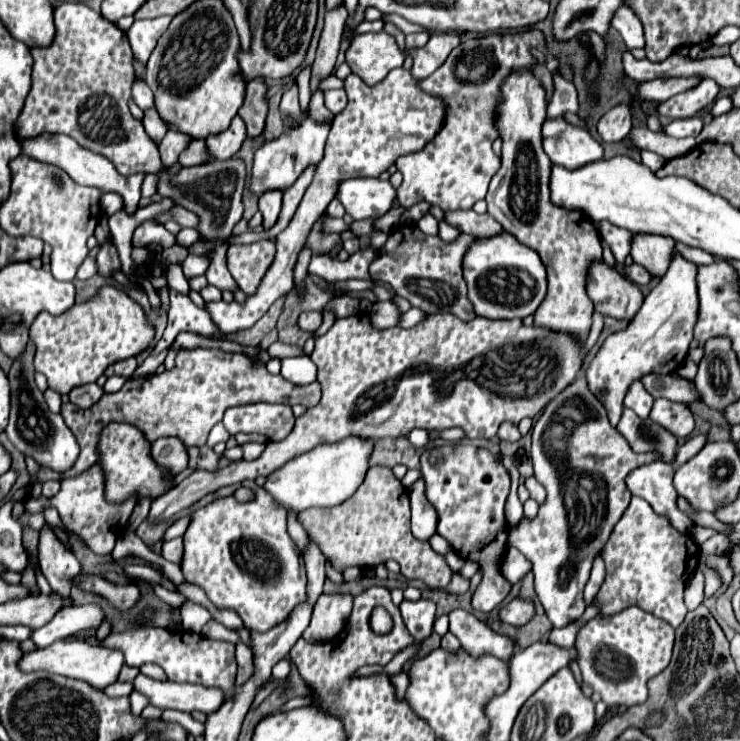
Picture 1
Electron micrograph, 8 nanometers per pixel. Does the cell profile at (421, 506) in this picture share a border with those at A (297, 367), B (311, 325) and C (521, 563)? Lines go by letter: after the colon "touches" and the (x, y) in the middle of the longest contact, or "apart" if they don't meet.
A: apart
B: apart
C: apart

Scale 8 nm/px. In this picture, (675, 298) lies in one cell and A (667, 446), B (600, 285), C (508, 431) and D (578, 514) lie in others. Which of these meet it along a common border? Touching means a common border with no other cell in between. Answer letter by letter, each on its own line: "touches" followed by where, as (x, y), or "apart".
A: touches (620, 417)
B: touches (637, 311)
C: apart
D: touches (599, 401)

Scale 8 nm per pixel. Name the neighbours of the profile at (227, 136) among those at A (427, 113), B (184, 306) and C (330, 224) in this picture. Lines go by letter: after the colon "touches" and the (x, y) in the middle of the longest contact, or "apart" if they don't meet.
A: apart
B: apart
C: apart

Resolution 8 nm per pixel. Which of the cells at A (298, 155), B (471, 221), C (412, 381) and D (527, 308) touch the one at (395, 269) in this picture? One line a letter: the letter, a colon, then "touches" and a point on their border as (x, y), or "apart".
A: apart
B: touches (468, 233)
C: touches (452, 314)
D: touches (465, 279)

